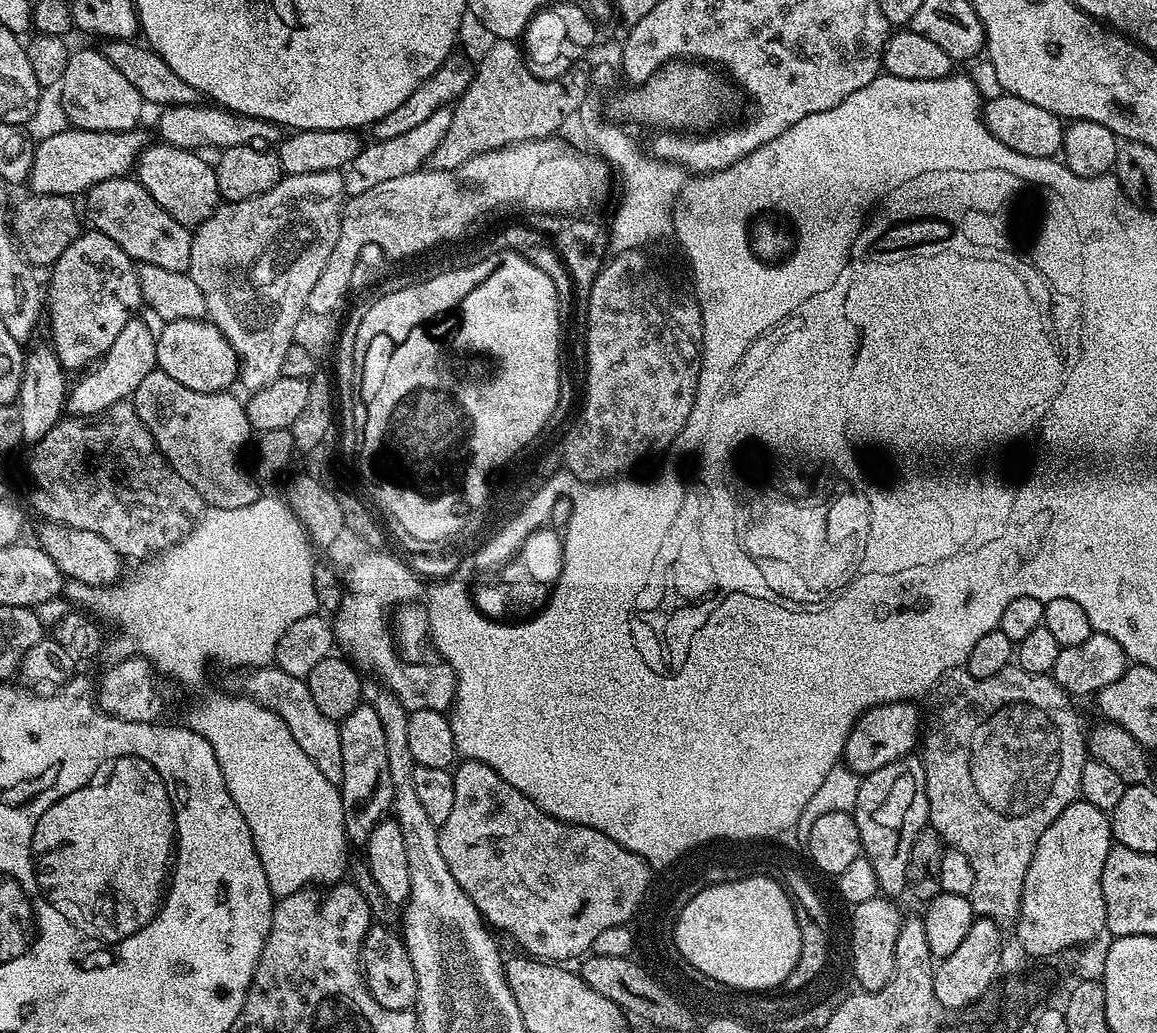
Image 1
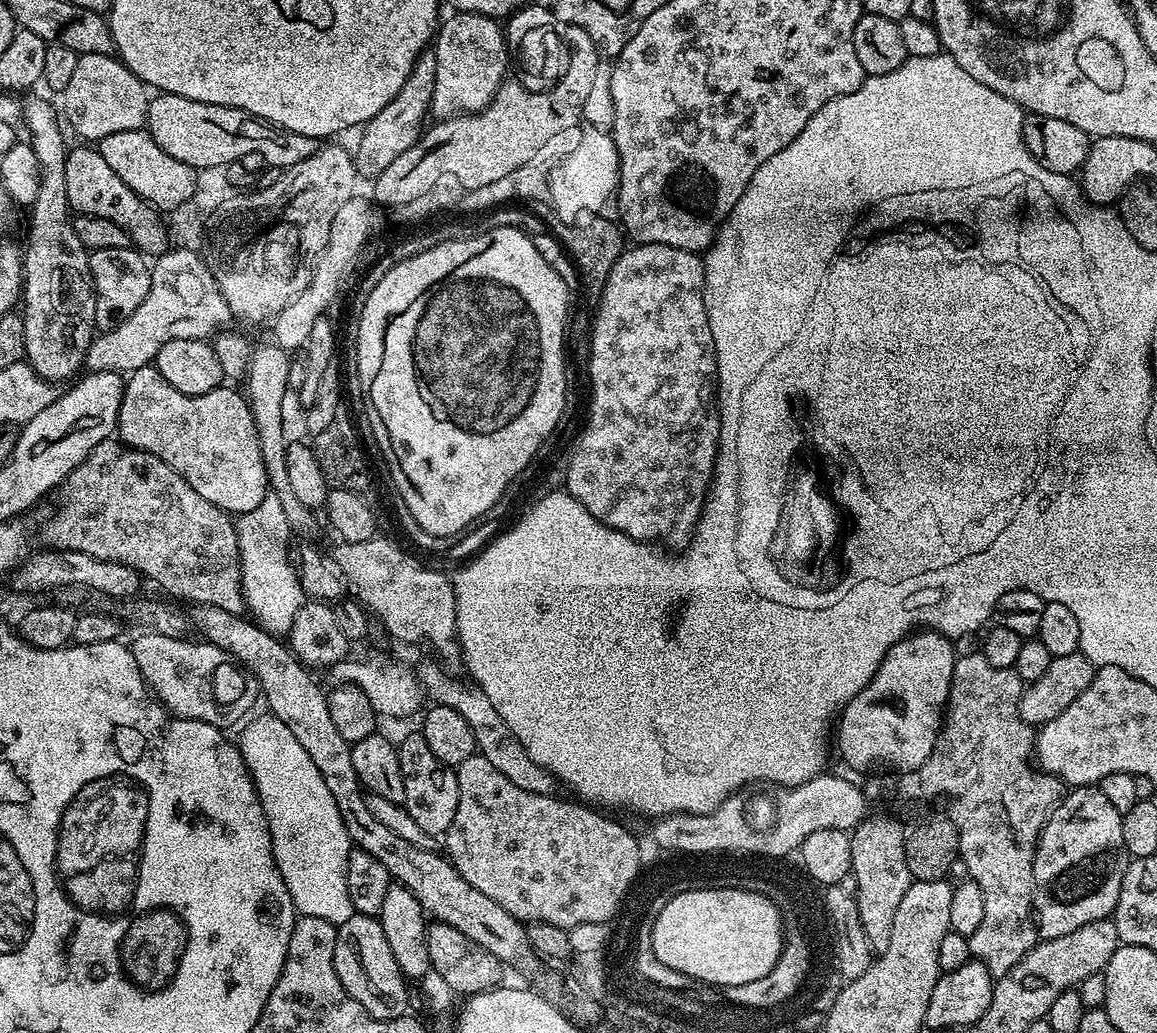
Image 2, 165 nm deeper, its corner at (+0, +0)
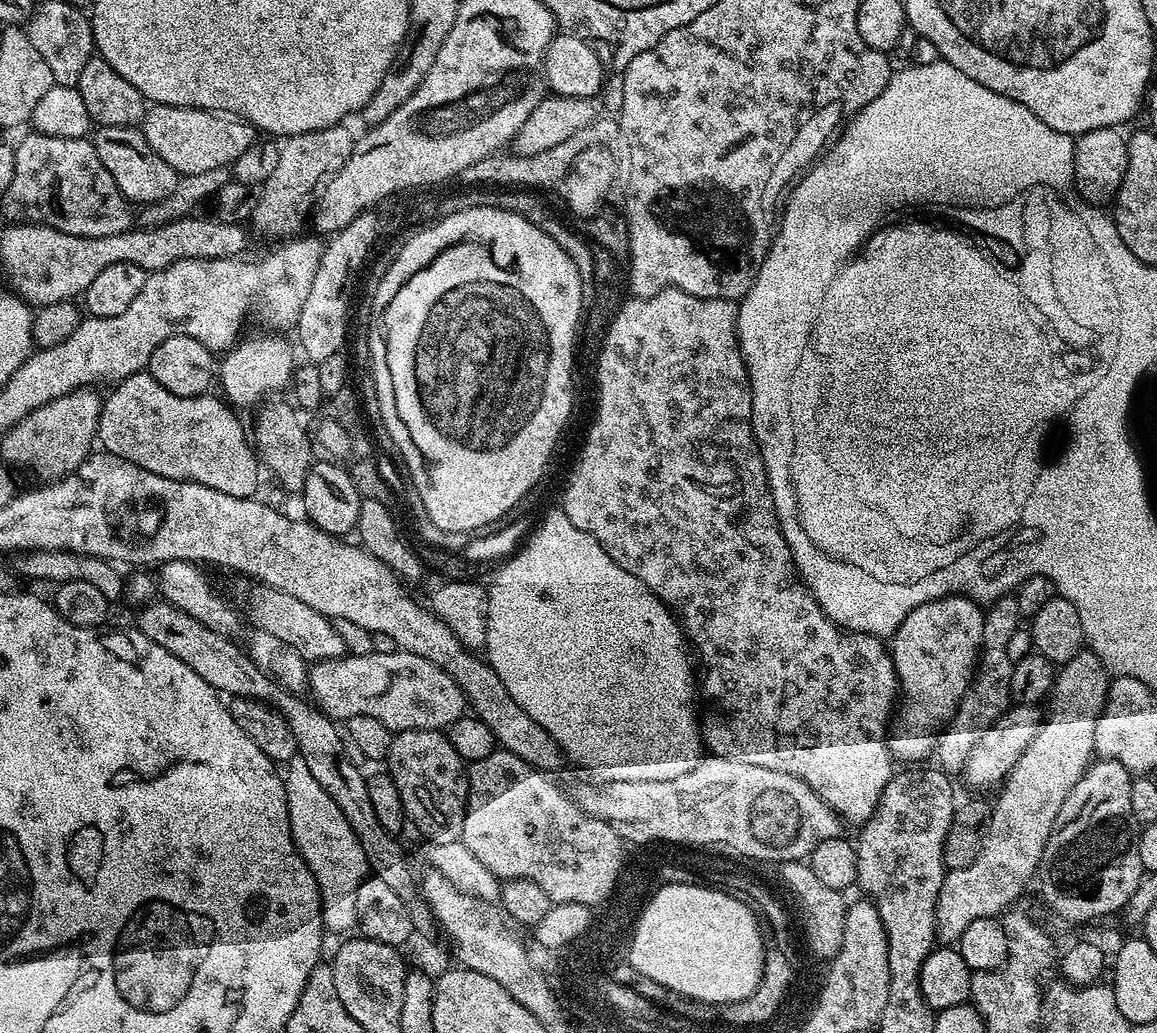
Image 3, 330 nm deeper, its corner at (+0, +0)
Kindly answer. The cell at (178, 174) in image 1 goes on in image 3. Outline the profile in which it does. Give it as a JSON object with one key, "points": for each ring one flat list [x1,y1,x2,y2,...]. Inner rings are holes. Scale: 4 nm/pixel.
{"points":[[101,127,97,132,94,143,98,150,98,158,102,158,102,166,110,170,110,178,118,182,118,190,122,190,122,194,129,202,136,206,143,206,174,194,180,176,172,169,170,162,166,162,166,158,159,156,154,146,150,146,150,142,146,142,144,133,139,127]]}

